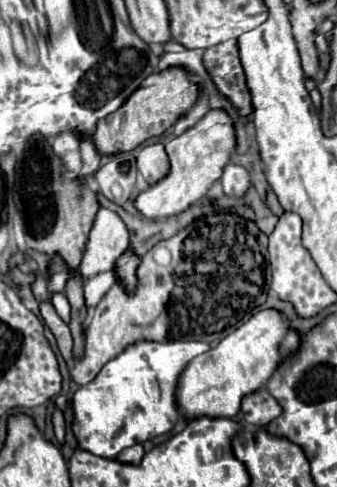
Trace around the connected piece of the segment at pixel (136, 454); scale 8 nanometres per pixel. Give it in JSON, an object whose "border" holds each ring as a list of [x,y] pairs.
{"border":[[[135,444],[131,448],[125,448],[117,456],[117,460],[119,462],[125,462],[125,464],[137,464],[137,462],[141,462],[141,458],[143,458],[143,446],[141,444]]]}

